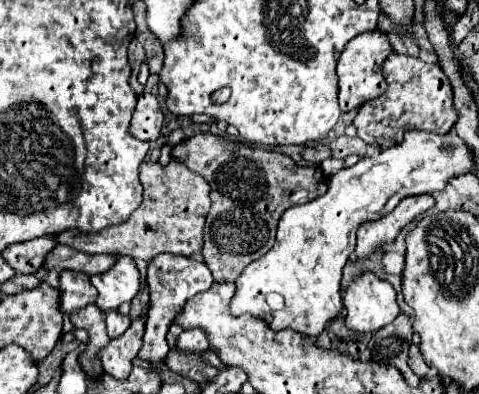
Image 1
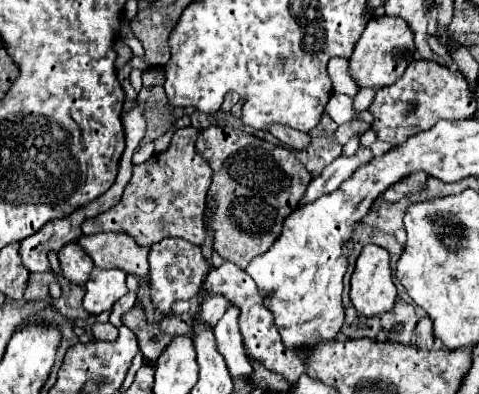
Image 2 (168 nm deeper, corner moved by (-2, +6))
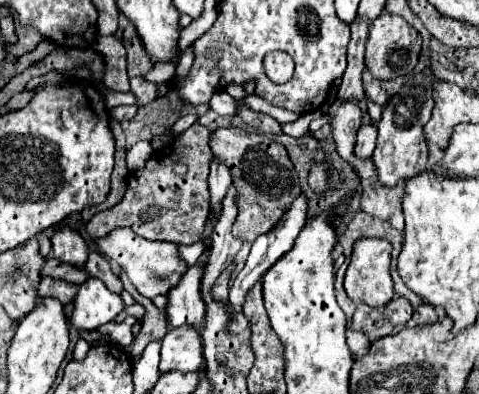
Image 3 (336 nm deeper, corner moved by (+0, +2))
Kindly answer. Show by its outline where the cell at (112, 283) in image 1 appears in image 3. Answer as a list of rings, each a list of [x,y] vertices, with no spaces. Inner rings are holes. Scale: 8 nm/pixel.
[[[89,277],[75,295],[71,323],[77,329],[93,331],[105,323],[111,323],[123,311],[123,307],[125,303],[121,295],[111,293],[103,281]]]

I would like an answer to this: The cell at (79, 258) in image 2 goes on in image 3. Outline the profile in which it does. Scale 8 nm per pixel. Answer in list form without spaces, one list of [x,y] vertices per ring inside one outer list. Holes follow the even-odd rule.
[[[59,225],[53,229],[51,235],[51,255],[63,263],[69,265],[79,265],[83,267],[89,255],[89,247],[85,243],[85,239],[71,227],[67,225]]]

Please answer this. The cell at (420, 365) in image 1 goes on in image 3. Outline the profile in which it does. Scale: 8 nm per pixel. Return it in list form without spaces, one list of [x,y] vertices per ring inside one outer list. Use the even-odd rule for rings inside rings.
[[[427,303],[415,307],[413,321],[415,321],[417,325],[425,325],[425,323],[433,323],[433,321],[437,321],[437,311],[435,311],[435,307],[433,307],[433,305],[427,305]]]

